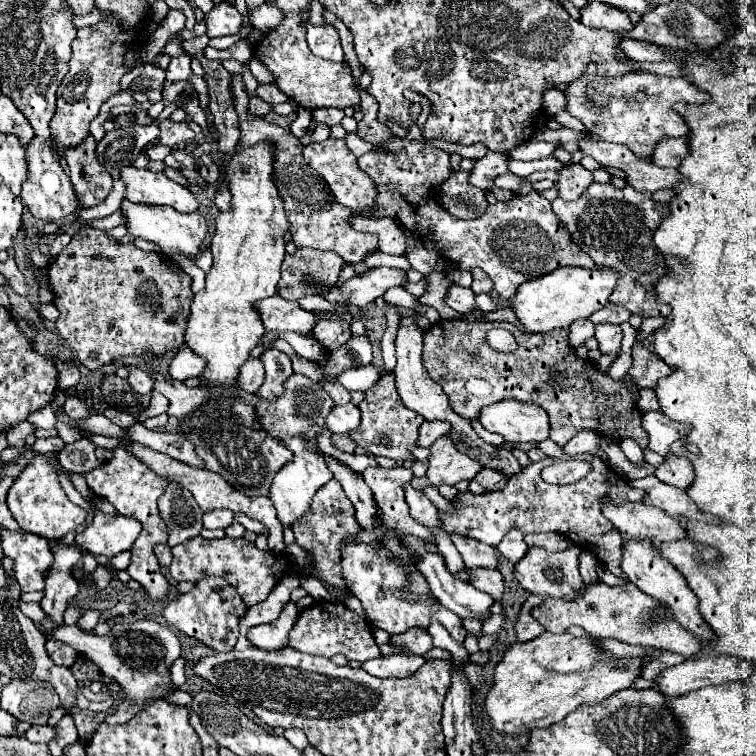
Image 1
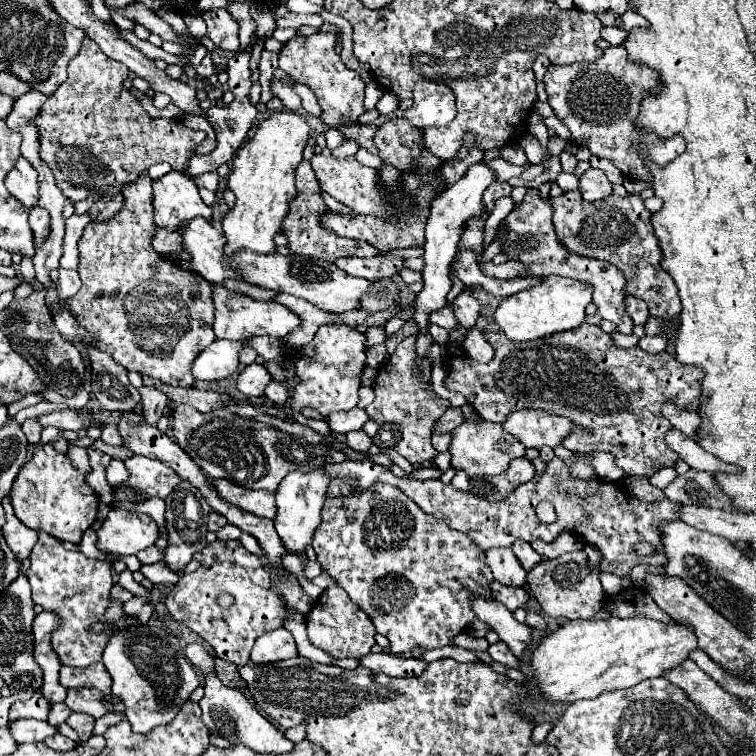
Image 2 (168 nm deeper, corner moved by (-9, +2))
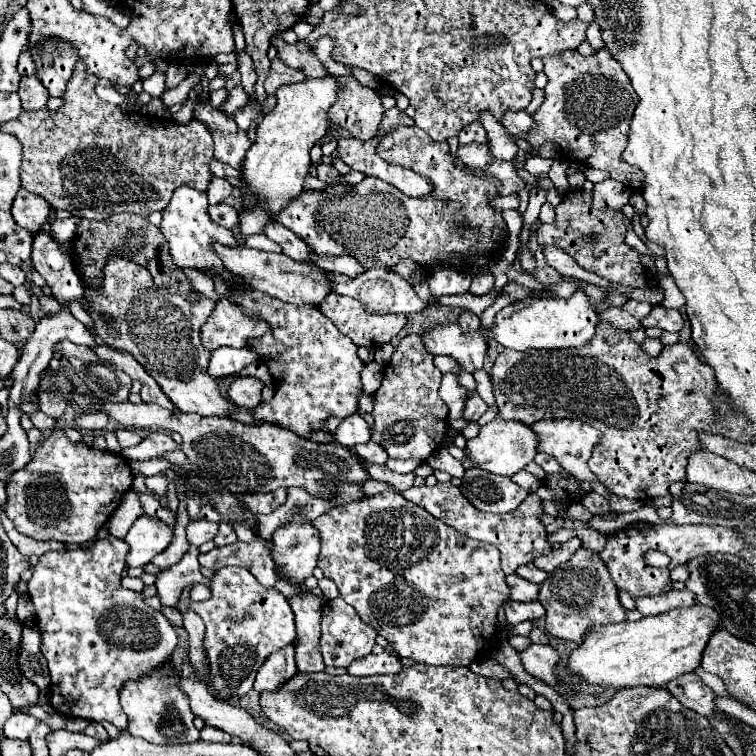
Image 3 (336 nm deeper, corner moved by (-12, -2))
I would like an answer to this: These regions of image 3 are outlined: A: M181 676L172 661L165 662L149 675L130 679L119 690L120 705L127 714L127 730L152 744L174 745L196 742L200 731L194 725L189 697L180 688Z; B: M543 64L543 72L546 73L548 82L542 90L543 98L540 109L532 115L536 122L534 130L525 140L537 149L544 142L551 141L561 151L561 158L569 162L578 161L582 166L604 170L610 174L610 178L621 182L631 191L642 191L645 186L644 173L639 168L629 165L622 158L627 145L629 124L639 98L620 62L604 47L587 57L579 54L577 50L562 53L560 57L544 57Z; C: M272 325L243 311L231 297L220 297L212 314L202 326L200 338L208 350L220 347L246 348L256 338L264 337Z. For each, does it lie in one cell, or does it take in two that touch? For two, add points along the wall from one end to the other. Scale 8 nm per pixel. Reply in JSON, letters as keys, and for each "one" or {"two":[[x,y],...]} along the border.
{"A":"one","B":"one","C":"one"}

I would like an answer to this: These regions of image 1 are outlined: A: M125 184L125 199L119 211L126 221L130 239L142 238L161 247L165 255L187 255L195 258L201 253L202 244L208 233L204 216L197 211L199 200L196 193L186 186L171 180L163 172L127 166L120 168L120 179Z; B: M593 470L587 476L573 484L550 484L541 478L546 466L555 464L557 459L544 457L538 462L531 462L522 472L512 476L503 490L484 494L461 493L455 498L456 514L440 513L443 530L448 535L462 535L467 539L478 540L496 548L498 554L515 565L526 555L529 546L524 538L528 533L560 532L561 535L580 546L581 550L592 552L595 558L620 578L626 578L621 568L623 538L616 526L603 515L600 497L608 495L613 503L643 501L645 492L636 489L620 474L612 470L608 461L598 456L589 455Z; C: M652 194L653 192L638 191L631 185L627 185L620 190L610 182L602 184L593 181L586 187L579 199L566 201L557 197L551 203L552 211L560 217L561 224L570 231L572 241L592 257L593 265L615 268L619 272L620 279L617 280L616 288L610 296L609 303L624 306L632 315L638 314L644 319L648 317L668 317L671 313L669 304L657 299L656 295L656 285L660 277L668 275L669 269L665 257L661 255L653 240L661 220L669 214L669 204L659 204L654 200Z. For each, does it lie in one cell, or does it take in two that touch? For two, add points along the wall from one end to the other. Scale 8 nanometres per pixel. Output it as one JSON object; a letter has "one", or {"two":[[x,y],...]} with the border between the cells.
{"A":{"two":[[125,199],[139,203],[168,205],[177,211],[196,211]]},"B":{"two":[[525,534],[517,527],[513,527],[498,542],[497,547]]},"C":"one"}

